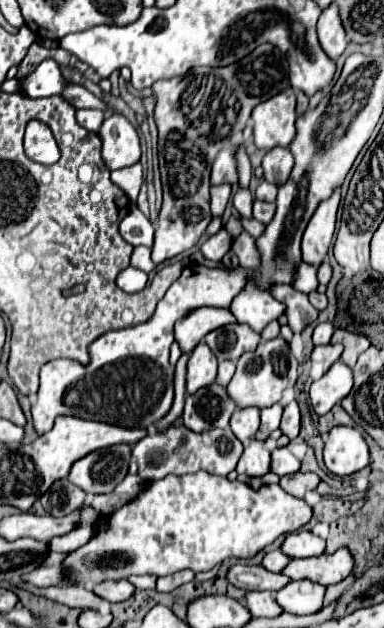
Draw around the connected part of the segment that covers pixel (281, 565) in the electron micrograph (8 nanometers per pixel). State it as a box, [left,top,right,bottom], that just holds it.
[263,551,291,573]

